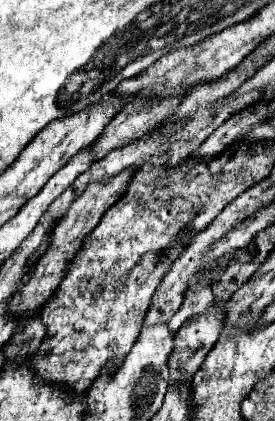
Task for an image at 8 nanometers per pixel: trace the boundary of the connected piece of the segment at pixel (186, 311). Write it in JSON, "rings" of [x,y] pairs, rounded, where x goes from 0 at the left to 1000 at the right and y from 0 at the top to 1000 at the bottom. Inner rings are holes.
{"rings":[[[775,637],[753,641],[735,651],[727,667],[720,670],[720,679],[713,684],[684,684],[676,689],[676,698],[669,698],[669,722],[662,722],[662,732],[625,751],[625,760],[611,765],[611,779],[618,779],[618,789],[625,789],[625,798],[640,798],[640,789],[655,784],[655,774],[669,770],[669,760],[684,760],[691,751],[735,751],[742,746],[742,732],[756,732],[764,722],[771,722],[771,698],[764,698],[764,689],[742,689],[749,679],[742,679],[742,670],[749,670],[749,660],[764,658]]]}

